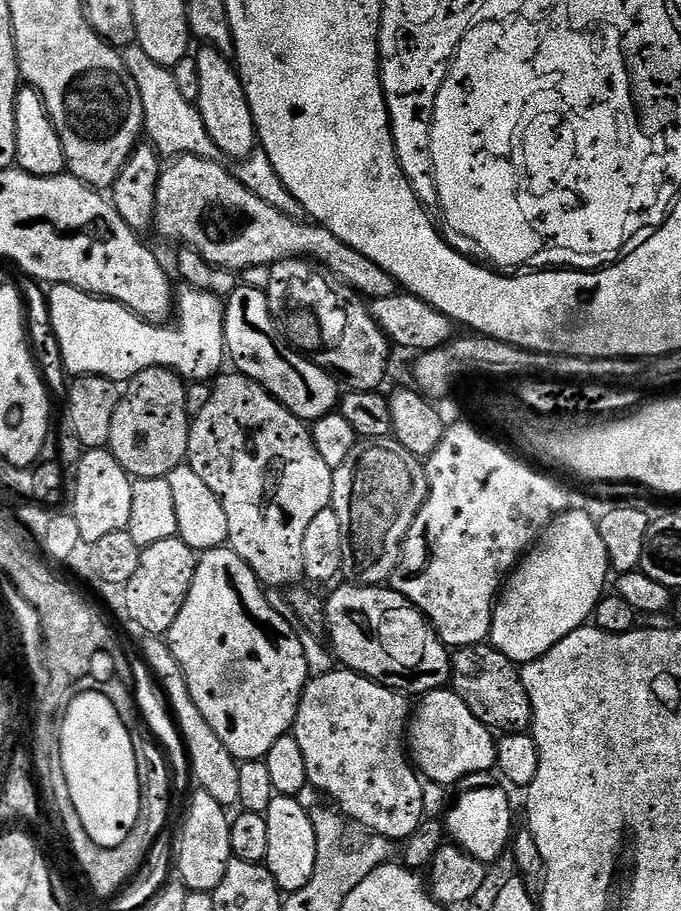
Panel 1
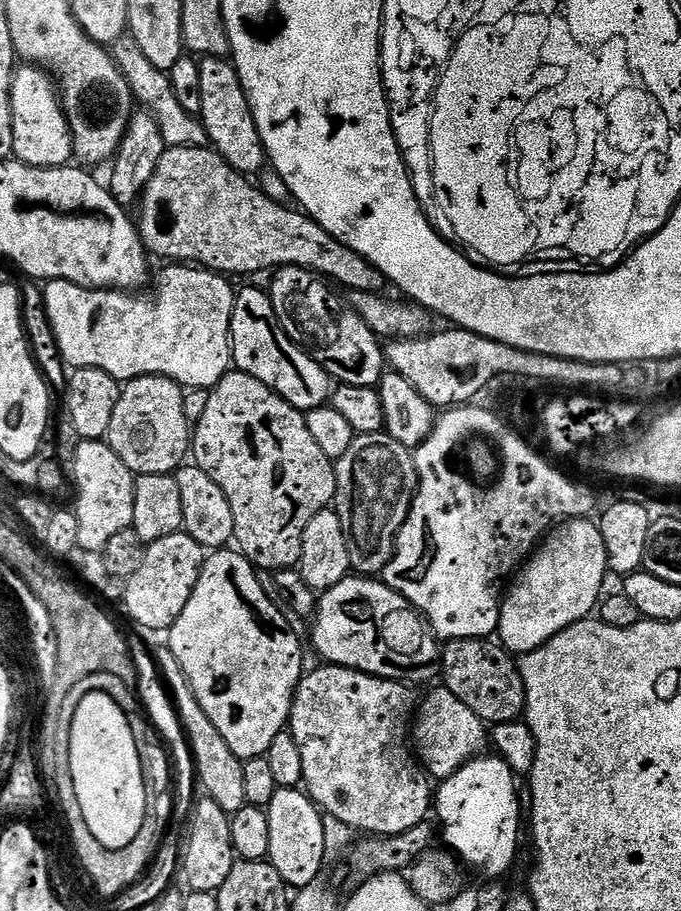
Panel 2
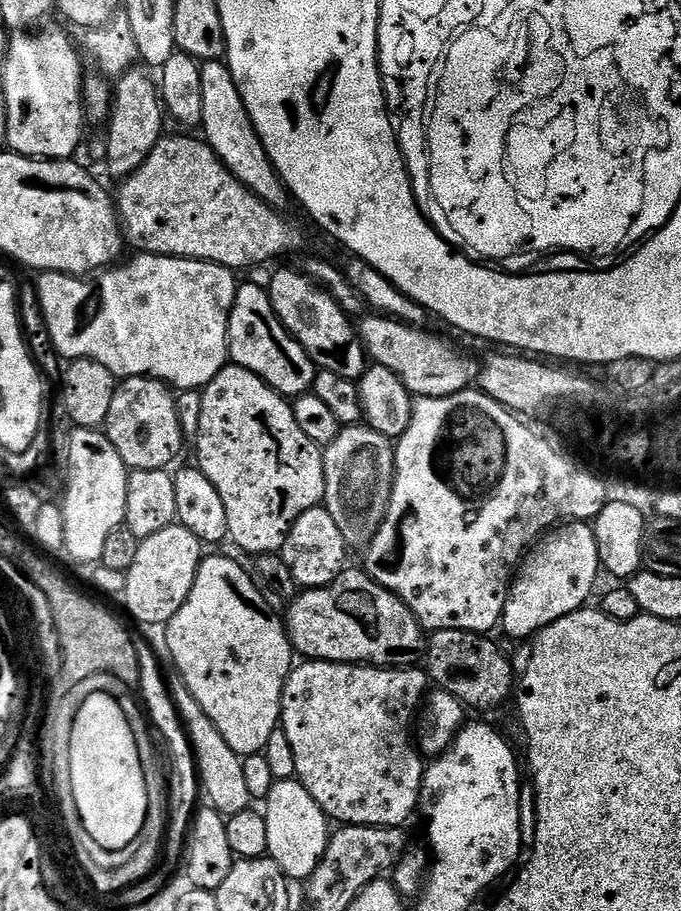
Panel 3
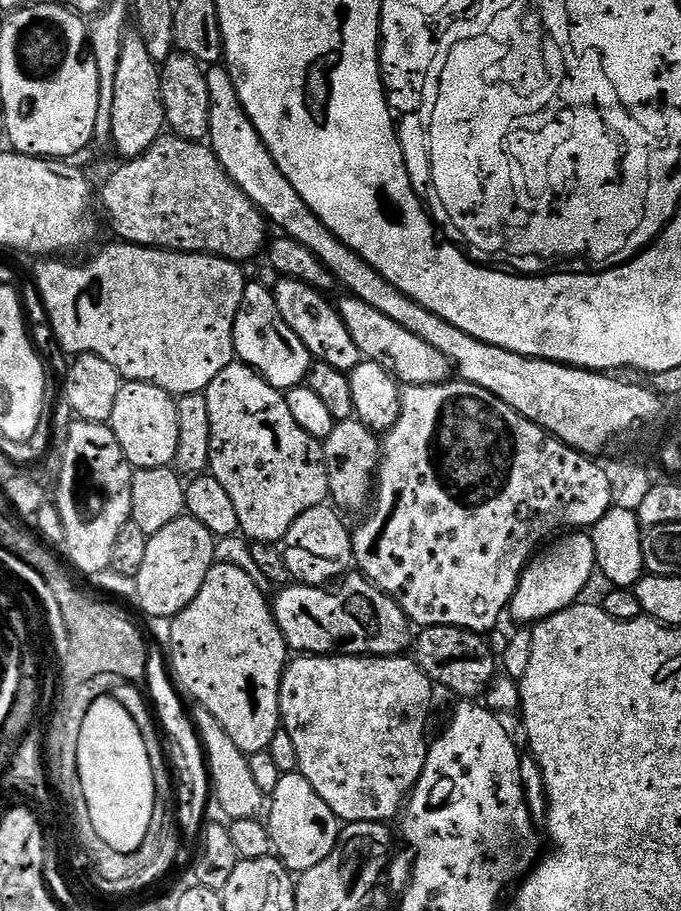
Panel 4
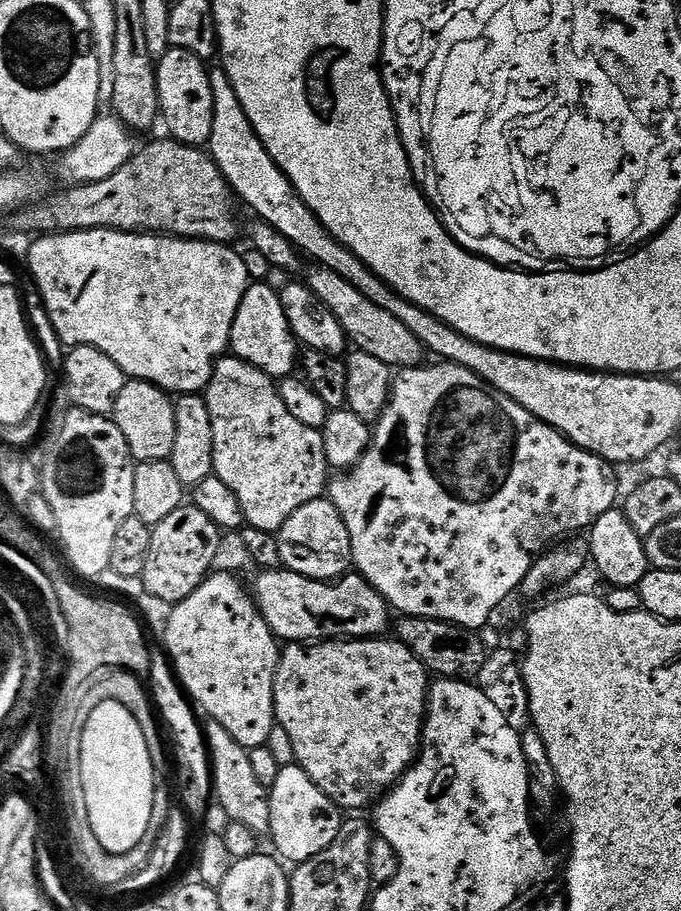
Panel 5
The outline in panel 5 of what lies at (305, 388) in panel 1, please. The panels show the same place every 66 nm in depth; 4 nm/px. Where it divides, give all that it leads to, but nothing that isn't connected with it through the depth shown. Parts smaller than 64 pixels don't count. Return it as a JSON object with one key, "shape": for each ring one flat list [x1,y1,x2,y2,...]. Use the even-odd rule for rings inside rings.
{"shape":[[249,283,246,294,238,306,238,314,234,314,234,326,232,327,232,343,230,345,231,355,237,356,239,360,244,360,250,366,262,370,273,378,288,378,293,375,292,371,298,368,298,341,288,329,288,319,286,310,282,310,280,293,268,284]]}

